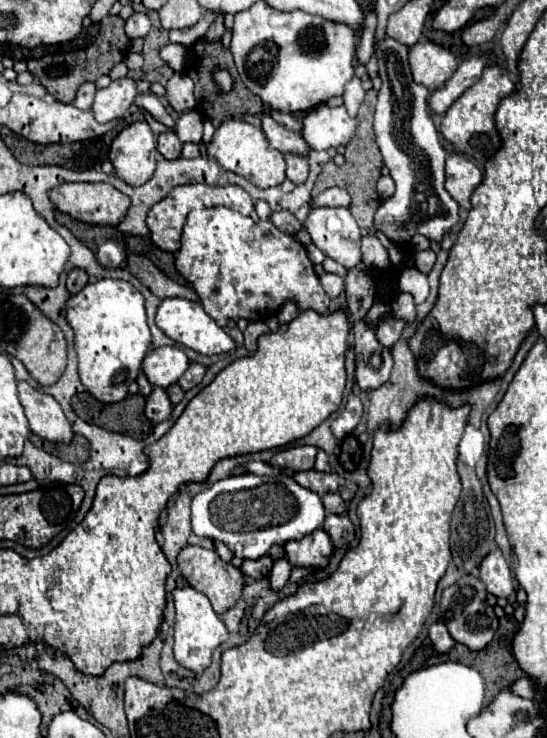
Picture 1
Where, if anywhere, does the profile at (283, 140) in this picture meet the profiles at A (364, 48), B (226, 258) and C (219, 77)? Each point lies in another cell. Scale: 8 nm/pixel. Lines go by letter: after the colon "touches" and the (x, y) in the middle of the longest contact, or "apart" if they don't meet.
A: apart
B: apart
C: apart

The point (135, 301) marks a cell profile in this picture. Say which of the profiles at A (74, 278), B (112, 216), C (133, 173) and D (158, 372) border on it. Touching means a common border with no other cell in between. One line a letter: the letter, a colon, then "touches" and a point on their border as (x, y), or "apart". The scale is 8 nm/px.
A: touches (80, 289)
B: apart
C: apart
D: touches (143, 358)

